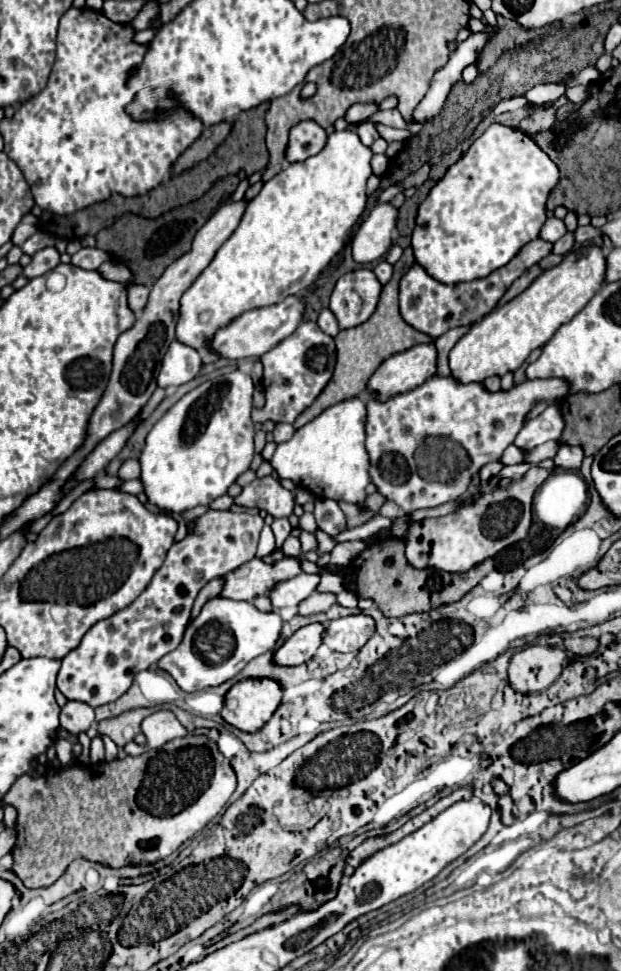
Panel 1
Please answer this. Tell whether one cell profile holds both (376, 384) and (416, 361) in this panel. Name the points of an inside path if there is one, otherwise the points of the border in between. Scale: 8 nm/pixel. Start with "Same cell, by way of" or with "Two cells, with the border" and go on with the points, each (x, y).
Same cell, by way of (396, 379)

